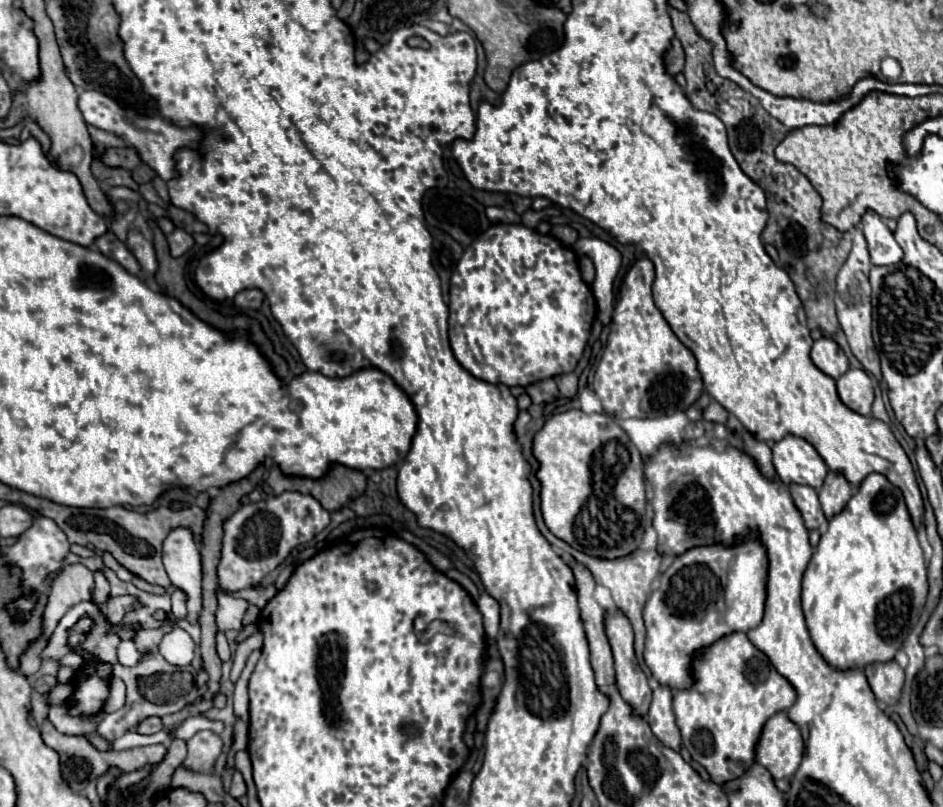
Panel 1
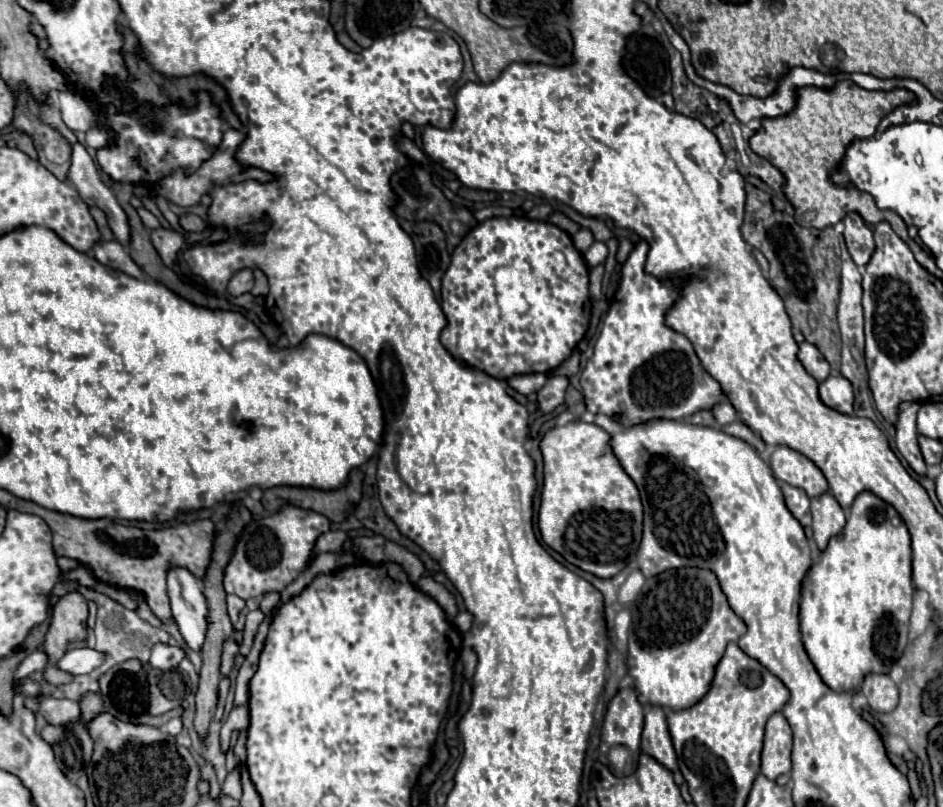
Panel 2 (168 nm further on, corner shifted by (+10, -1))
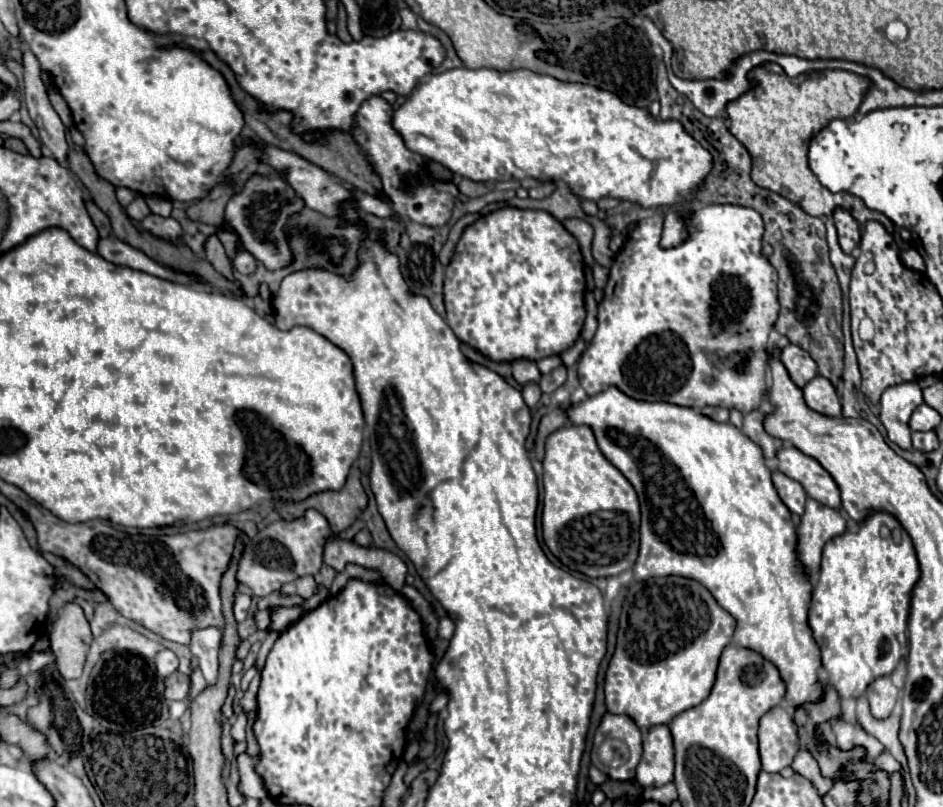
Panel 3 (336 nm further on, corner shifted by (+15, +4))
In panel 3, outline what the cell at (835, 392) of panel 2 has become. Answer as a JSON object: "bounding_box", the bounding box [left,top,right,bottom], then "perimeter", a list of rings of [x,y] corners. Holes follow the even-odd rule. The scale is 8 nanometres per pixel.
{"bounding_box":[804,375,842,417],"perimeter":[[[816,375],[804,389],[804,401],[806,405],[816,411],[822,413],[826,417],[840,417],[842,415],[842,405],[840,405],[840,397],[836,393],[836,389],[832,387],[832,383],[828,383],[828,379],[824,379],[822,375]]]}

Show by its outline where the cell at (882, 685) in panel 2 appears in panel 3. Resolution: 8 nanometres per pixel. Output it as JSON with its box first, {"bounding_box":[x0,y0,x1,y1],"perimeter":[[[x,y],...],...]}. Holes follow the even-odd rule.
{"bounding_box":[866,677,898,719],"perimeter":[[[880,677],[876,679],[868,691],[866,697],[870,701],[870,709],[872,715],[876,719],[886,719],[892,715],[894,707],[896,707],[896,699],[898,699],[898,689],[894,687],[894,683],[890,681],[890,677]]]}

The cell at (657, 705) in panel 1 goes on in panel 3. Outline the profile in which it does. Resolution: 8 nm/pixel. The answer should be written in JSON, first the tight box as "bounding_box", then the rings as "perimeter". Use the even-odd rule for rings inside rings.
{"bounding_box":[636,725,674,787],"perimeter":[[[666,725],[650,727],[644,733],[644,753],[636,771],[642,787],[662,787],[674,777],[674,747]]]}

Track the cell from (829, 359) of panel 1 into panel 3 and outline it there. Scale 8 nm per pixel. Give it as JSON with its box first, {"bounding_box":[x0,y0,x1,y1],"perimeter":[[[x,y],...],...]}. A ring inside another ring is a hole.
{"bounding_box":[780,345,818,389],"perimeter":[[[788,345],[780,351],[780,361],[784,363],[790,379],[802,389],[810,379],[814,379],[818,375],[816,371],[816,363],[814,359],[800,347],[796,345]]]}

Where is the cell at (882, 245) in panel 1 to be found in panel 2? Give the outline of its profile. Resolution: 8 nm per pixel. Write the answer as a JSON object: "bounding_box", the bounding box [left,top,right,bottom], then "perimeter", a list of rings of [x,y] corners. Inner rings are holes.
{"bounding_box":[843,212,875,266],"perimeter":[[[849,212],[843,220],[845,224],[845,242],[849,248],[849,254],[857,266],[867,266],[875,252],[875,240],[871,228],[865,224],[865,220],[857,212]]]}

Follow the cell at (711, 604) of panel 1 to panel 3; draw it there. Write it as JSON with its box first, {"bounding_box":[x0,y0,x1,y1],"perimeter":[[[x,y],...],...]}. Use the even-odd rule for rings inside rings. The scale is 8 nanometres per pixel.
{"bounding_box":[604,577,734,729],"perimeter":[[[652,577],[634,583],[622,605],[618,641],[606,669],[604,697],[608,713],[628,715],[638,729],[650,729],[654,725],[668,725],[678,713],[702,703],[710,695],[720,653],[732,641],[734,627],[734,617],[712,599],[704,585],[692,579]]]}

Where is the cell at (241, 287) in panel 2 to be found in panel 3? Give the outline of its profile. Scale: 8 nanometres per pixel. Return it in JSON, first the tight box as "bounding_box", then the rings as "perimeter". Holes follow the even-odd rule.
{"bounding_box":[232,251,258,275],"perimeter":[[[240,251],[240,253],[234,257],[232,263],[234,263],[234,267],[236,267],[242,275],[250,275],[250,273],[254,273],[256,267],[258,267],[256,259],[254,259],[252,255],[248,255],[248,251]]]}

